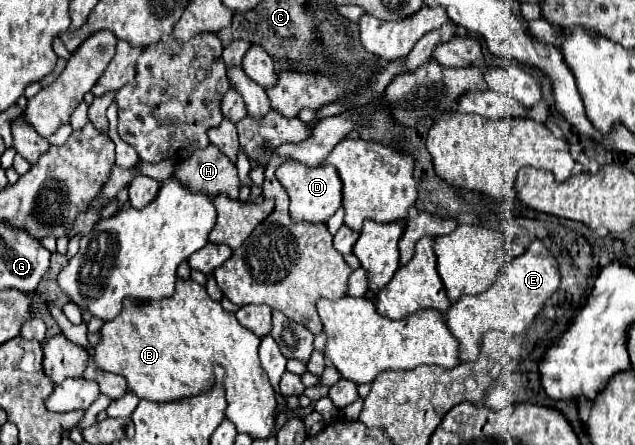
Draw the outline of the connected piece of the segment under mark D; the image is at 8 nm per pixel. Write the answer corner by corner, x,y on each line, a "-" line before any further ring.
285,161
275,175
291,199
289,213
293,221
325,223
341,207
341,179
333,167
305,167
297,161

